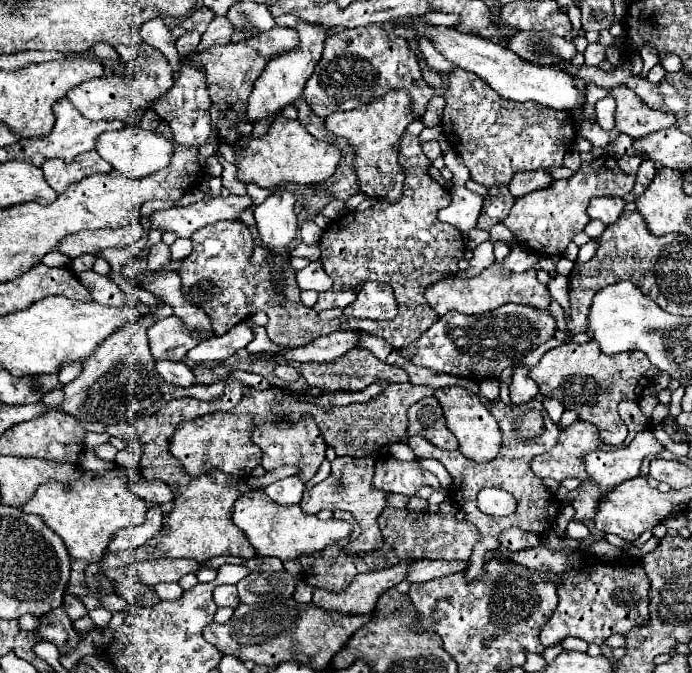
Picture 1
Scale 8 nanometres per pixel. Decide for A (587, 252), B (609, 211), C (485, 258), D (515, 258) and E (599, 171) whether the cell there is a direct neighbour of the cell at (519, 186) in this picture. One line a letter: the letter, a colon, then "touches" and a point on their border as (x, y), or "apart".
A: apart
B: apart
C: apart
D: apart
E: touches (535, 190)

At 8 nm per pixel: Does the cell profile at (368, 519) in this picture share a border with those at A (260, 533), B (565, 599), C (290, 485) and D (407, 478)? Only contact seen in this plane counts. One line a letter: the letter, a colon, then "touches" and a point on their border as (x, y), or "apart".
A: touches (305, 510)
B: apart
C: touches (302, 496)
D: touches (372, 480)

